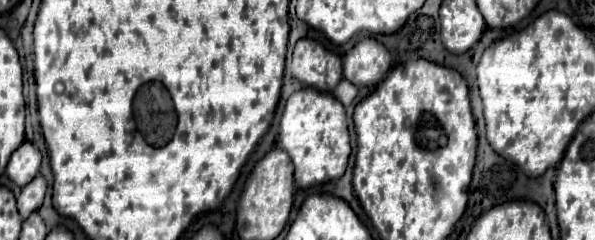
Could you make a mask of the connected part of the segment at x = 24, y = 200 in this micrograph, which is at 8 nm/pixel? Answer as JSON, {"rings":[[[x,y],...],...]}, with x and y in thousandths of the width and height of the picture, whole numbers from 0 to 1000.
{"rings":[[[61,729],[47,771],[37,779],[34,813],[27,821],[37,913],[44,913],[54,879],[61,879],[71,854],[74,804],[77,804],[77,746],[71,729]]]}

